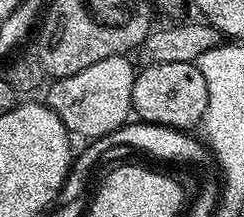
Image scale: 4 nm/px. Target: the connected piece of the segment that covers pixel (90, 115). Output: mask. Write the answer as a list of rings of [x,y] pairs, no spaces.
[[[127,55],[101,59],[101,63],[93,63],[93,67],[77,71],[77,75],[60,77],[46,86],[45,103],[61,119],[68,134],[94,139],[128,124],[133,113],[133,83],[137,72],[136,66],[131,66],[131,59]]]

